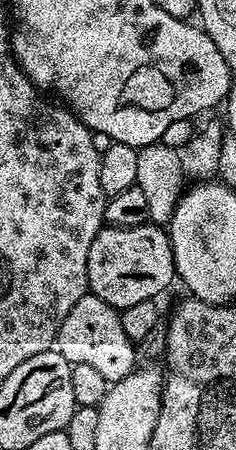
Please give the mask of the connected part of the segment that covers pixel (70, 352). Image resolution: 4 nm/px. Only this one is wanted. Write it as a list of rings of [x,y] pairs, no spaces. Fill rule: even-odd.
[[[91,292],[84,294],[82,300],[78,300],[74,308],[70,308],[70,316],[62,320],[62,328],[56,337],[56,346],[67,362],[73,366],[90,364],[90,368],[95,368],[109,384],[121,382],[138,366],[136,346],[122,328],[120,311]]]

